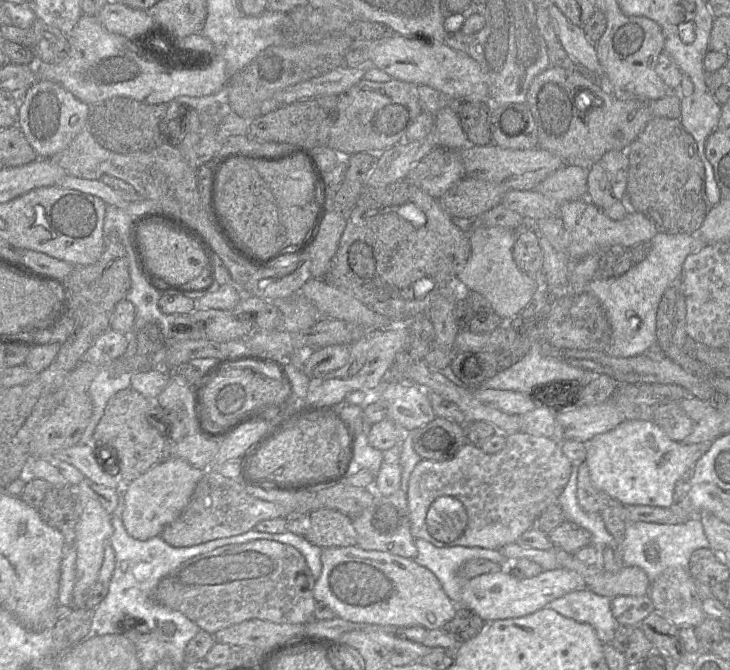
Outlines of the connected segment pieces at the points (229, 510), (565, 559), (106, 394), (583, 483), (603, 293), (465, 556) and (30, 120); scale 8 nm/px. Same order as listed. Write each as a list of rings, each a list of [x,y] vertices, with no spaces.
[[[205,471],[186,508],[163,530],[161,536],[173,547],[190,547],[244,534],[261,521],[286,518],[288,514],[288,509],[284,506],[248,494],[245,485],[238,479],[224,477],[217,471]]]
[[[555,549],[560,568],[579,573],[586,589],[609,598],[620,595],[644,596],[649,592],[650,581],[637,566],[624,566],[617,572],[609,572],[599,565],[586,565],[573,554]]]
[[[100,372],[90,383],[87,393],[92,403],[92,415],[78,444],[91,443],[93,432],[103,416],[108,401],[118,392],[130,388],[132,373],[111,376],[108,372]]]
[[[587,463],[578,466],[577,500],[581,508],[589,513],[599,514],[607,531],[620,544],[625,537],[625,506],[604,491],[595,488],[590,479]]]
[[[657,233],[651,240],[648,256],[619,277],[594,278],[598,260],[604,250],[597,250],[578,262],[571,262],[567,292],[579,295],[588,292],[602,304],[609,320],[612,335],[605,353],[612,357],[629,358],[645,354],[656,344],[656,316],[664,292],[672,285],[681,291],[682,266],[689,254],[696,253],[707,244],[697,235],[689,233]]]
[[[415,539],[415,563],[430,570],[439,580],[450,600],[461,606],[464,581],[458,577],[460,567],[472,559],[485,559],[506,568],[509,561],[499,550],[480,547],[436,547],[428,541]]]
[[[36,80],[23,93],[19,93],[19,96],[18,127],[38,158],[49,158],[67,148],[87,123],[90,105],[76,98],[58,83]]]

